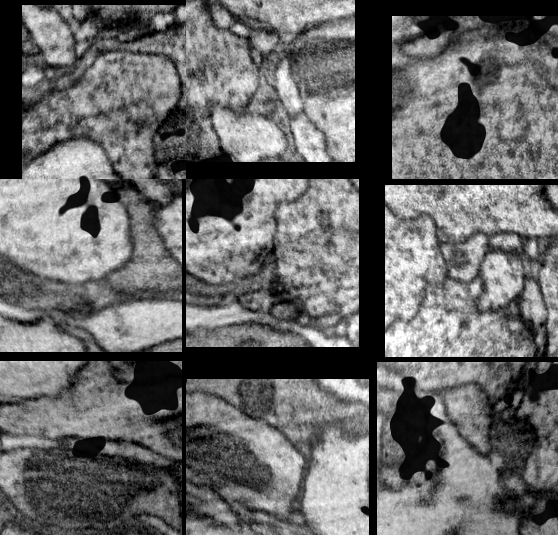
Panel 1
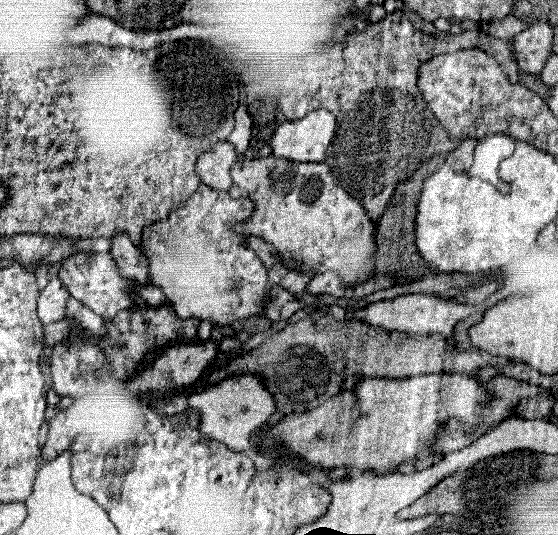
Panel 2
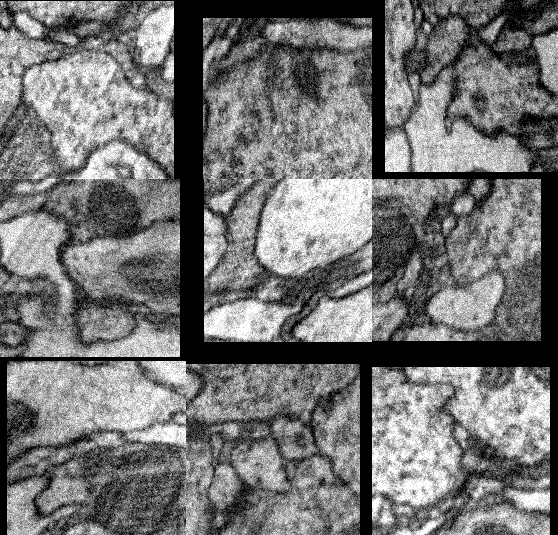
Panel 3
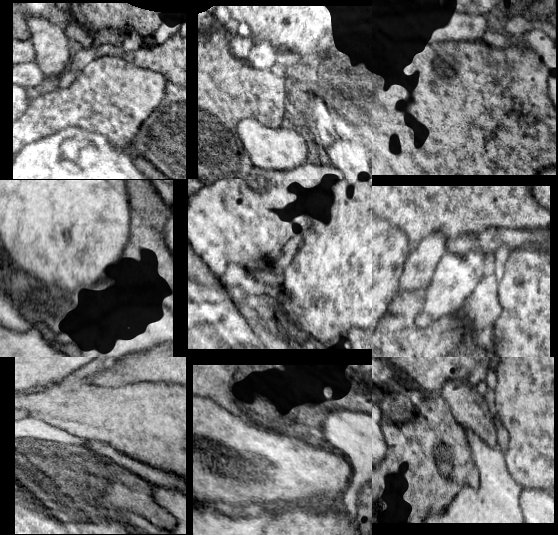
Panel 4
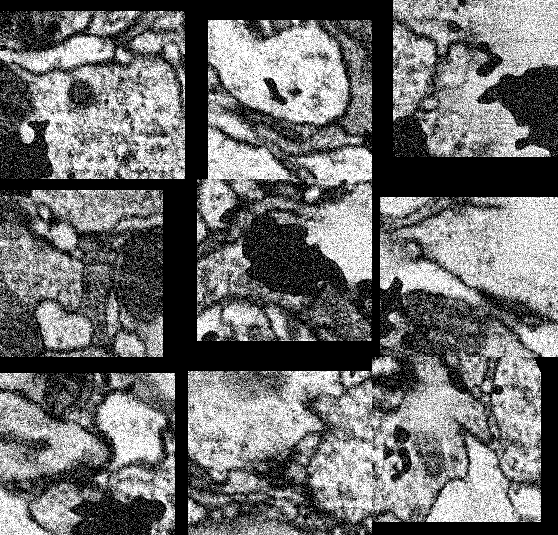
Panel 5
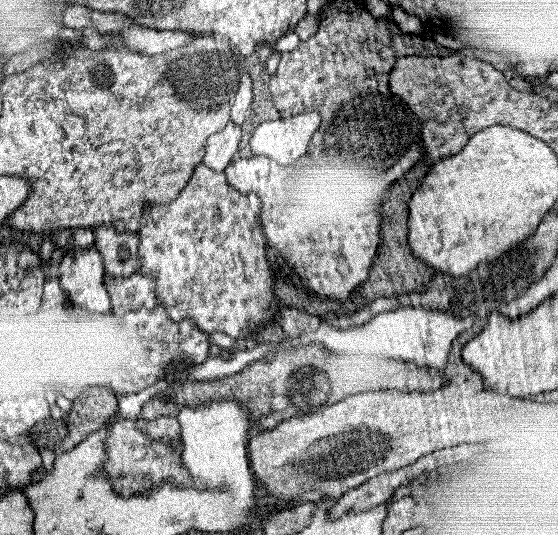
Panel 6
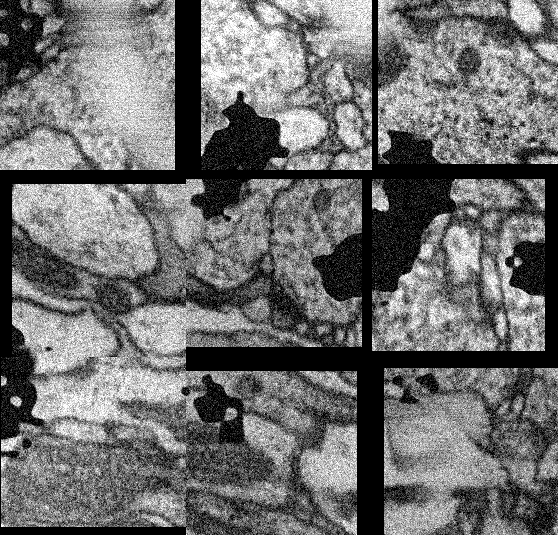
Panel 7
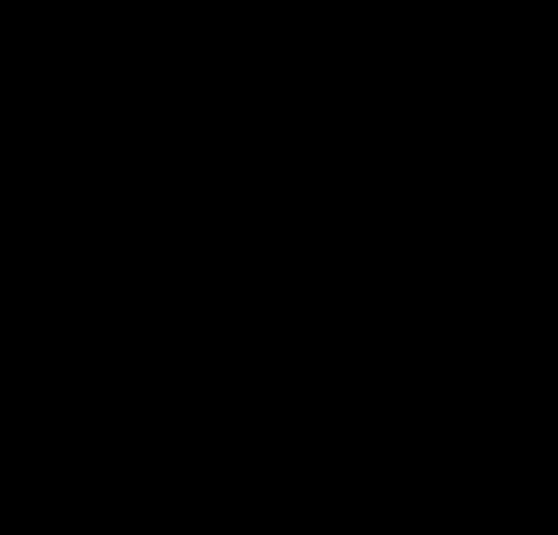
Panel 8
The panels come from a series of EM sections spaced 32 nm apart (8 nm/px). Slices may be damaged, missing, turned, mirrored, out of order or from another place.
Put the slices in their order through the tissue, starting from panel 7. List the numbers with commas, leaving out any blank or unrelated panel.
7, 1, 6, 3, 4, 5, 2

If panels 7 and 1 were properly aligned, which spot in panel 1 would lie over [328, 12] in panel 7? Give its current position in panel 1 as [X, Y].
[268, 12]

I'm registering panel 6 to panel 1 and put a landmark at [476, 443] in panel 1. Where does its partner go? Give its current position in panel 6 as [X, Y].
[81, 436]

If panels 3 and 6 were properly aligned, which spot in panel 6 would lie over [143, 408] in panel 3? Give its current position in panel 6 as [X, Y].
[490, 420]

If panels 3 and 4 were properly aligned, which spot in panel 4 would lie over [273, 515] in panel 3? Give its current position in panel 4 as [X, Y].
[438, 345]

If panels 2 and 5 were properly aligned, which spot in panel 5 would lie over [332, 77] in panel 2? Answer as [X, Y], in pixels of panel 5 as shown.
[33, 269]

